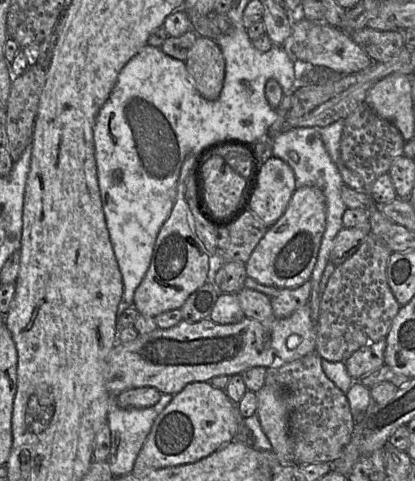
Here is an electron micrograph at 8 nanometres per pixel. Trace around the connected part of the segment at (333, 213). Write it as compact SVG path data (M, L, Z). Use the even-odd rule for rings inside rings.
M298 127L283 130L271 141L272 155L285 161L293 170L297 188L314 186L319 188L326 201L326 229L310 281L314 291L319 290L323 272L330 261L333 242L338 232L343 227L343 214L347 209L341 197L341 187L344 184L341 174L331 160L319 133L320 127Z

